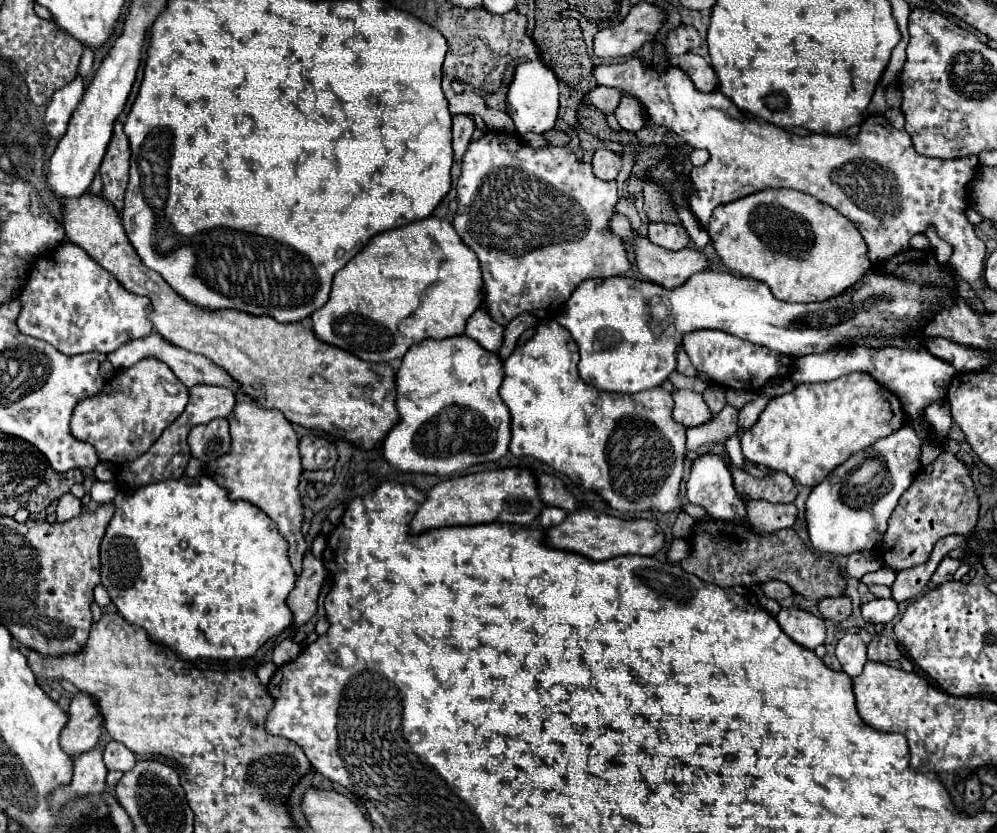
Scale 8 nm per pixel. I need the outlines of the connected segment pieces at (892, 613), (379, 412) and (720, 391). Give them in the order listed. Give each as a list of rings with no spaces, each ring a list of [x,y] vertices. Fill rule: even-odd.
[[[875,598],[875,600],[871,600],[871,602],[861,606],[863,618],[867,622],[871,622],[871,624],[879,624],[879,622],[887,624],[887,622],[891,622],[897,616],[897,612],[899,612],[897,610],[897,602],[893,598],[889,598],[889,600]]]
[[[91,190],[85,192],[79,198],[67,198],[61,200],[61,214],[63,214],[63,228],[71,242],[87,250],[87,254],[101,264],[109,274],[113,274],[119,284],[133,292],[147,296],[153,306],[153,314],[149,316],[153,328],[171,344],[191,350],[195,354],[203,354],[213,364],[223,368],[237,384],[239,392],[255,400],[261,408],[277,408],[287,416],[289,422],[299,424],[307,430],[321,430],[327,434],[337,434],[349,440],[353,446],[361,450],[373,450],[377,444],[383,442],[383,438],[389,434],[389,430],[399,422],[399,412],[395,408],[395,370],[389,364],[371,364],[363,362],[357,356],[321,342],[311,328],[305,328],[301,322],[295,324],[279,324],[271,316],[253,316],[247,312],[239,312],[233,308],[223,310],[207,310],[199,308],[195,304],[189,304],[185,298],[181,298],[157,272],[151,272],[137,256],[135,248],[131,246],[129,238],[125,236],[121,218],[117,210],[103,200],[103,196],[93,194]]]
[[[719,384],[709,386],[709,388],[703,392],[703,398],[705,398],[705,402],[709,404],[709,408],[711,408],[713,414],[719,414],[719,412],[723,410],[723,406],[727,404],[727,402],[725,402],[725,388],[721,388]]]

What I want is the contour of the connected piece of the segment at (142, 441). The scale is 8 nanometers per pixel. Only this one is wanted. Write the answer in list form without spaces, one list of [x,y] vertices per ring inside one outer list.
[[[143,358],[129,370],[119,370],[111,384],[87,400],[81,400],[71,416],[71,436],[79,442],[89,442],[101,462],[123,464],[143,456],[155,440],[171,426],[189,400],[189,388],[155,358]]]

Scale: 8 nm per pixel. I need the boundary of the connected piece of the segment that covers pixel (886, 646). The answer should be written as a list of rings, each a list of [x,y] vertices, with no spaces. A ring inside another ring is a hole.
[[[875,636],[871,644],[867,646],[867,658],[877,660],[877,662],[899,662],[903,654],[899,652],[899,646],[893,638]]]

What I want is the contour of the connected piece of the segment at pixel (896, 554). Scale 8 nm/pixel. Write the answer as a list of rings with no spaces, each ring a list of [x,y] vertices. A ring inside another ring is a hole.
[[[941,452],[931,464],[919,470],[913,484],[901,496],[877,554],[883,560],[883,566],[895,572],[925,564],[939,538],[949,534],[969,534],[977,524],[977,512],[979,498],[975,494],[969,468],[955,454]]]

